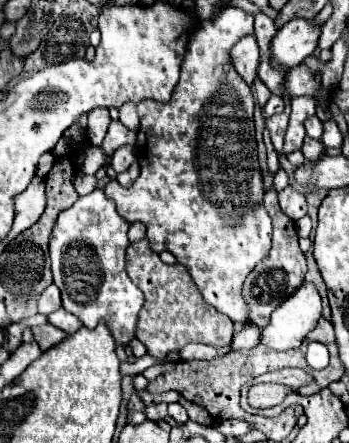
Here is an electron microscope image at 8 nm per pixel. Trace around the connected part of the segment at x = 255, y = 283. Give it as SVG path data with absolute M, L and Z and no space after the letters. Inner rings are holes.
M274 189L266 191L262 205L268 211L274 225L272 249L270 249L270 255L258 267L252 269L252 273L246 277L246 283L244 283L244 297L250 305L250 321L256 323L258 327L266 327L266 323L270 323L272 311L298 289L298 283L302 283L306 275L306 257L298 247L296 223L280 211L278 195L274 193Z

